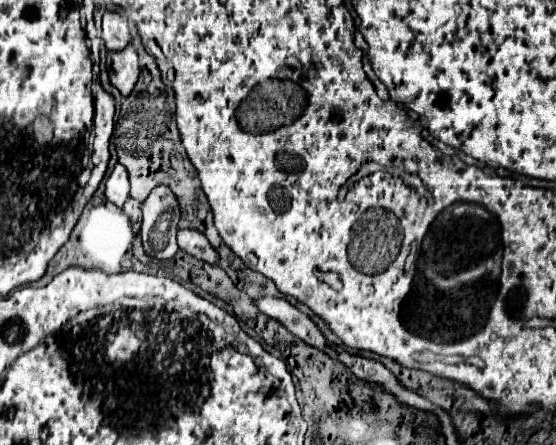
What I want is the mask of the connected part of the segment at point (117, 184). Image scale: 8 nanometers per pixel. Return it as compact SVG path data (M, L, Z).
M116 164L116 168L112 170L112 174L106 180L106 198L122 208L124 202L128 200L128 192L130 192L128 170L122 164Z

